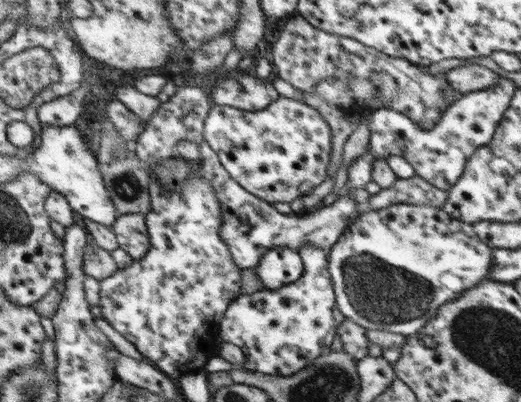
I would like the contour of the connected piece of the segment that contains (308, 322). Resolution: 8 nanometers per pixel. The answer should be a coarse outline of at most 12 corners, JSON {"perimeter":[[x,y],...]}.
{"perimeter":[[304,245],[303,273],[238,295],[205,373],[286,377],[327,352],[345,318],[327,251]]}

